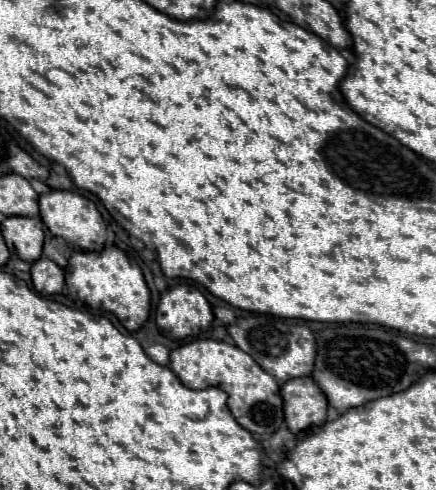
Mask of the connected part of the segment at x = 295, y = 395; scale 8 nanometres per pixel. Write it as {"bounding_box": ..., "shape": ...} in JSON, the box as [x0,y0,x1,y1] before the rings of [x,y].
{"bounding_box":[280,377,328,435],"shape":[[[312,377],[288,379],[280,385],[280,395],[284,399],[284,421],[294,435],[326,421],[328,401]]]}

